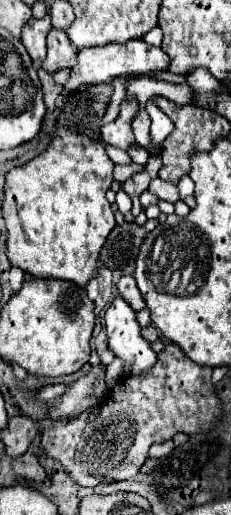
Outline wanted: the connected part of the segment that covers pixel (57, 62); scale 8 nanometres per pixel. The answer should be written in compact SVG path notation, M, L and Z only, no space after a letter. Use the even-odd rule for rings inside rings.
M51 29L47 35L47 57L43 61L43 69L55 73L61 67L71 67L75 65L75 53L77 49L71 47L67 33L61 29Z

